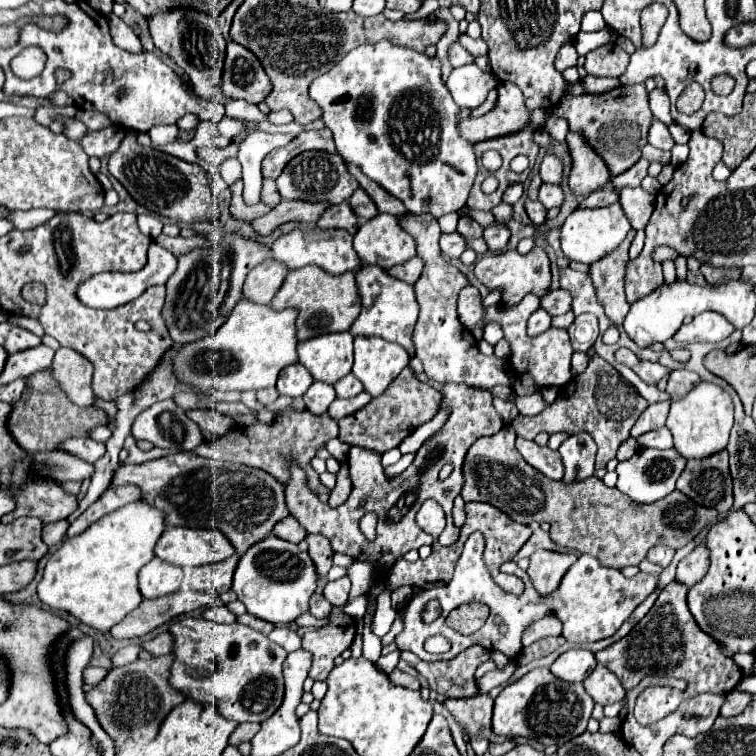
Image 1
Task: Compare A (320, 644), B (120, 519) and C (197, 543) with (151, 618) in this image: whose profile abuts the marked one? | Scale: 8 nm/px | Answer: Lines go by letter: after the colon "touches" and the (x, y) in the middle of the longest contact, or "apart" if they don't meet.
A: apart
B: touches (125, 616)
C: apart

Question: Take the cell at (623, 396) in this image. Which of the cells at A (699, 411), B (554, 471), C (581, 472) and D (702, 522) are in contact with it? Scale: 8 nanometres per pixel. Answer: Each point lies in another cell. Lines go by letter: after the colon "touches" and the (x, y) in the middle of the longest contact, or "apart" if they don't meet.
A: apart
B: touches (525, 438)
C: touches (593, 441)
D: touches (514, 430)

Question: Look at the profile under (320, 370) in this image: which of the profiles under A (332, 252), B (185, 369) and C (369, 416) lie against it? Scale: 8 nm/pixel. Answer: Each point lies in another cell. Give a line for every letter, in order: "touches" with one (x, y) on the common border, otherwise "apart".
A: apart
B: touches (296, 352)
C: apart

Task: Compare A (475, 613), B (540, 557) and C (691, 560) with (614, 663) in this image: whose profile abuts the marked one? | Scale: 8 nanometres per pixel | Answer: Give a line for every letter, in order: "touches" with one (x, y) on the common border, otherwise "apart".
A: apart
B: apart
C: touches (682, 583)

